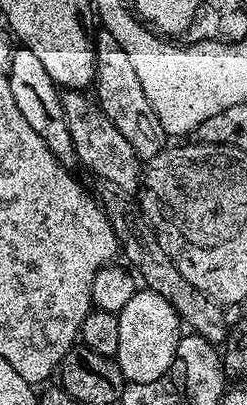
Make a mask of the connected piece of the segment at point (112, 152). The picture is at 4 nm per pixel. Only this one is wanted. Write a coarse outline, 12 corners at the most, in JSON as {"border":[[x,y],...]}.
{"border":[[86,92],[63,93],[79,165],[134,190],[141,162]]}

